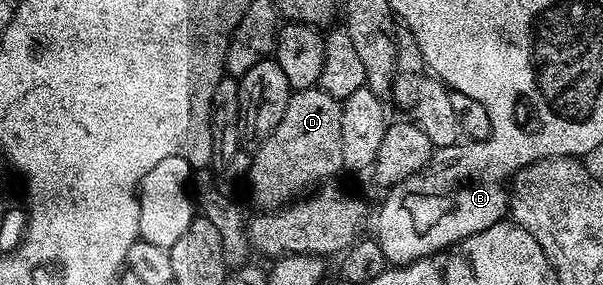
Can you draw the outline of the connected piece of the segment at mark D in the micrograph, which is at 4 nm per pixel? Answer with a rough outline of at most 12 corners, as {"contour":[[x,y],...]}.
{"contour":[[291,93],[252,154],[248,187],[277,208],[343,169],[342,102]]}

